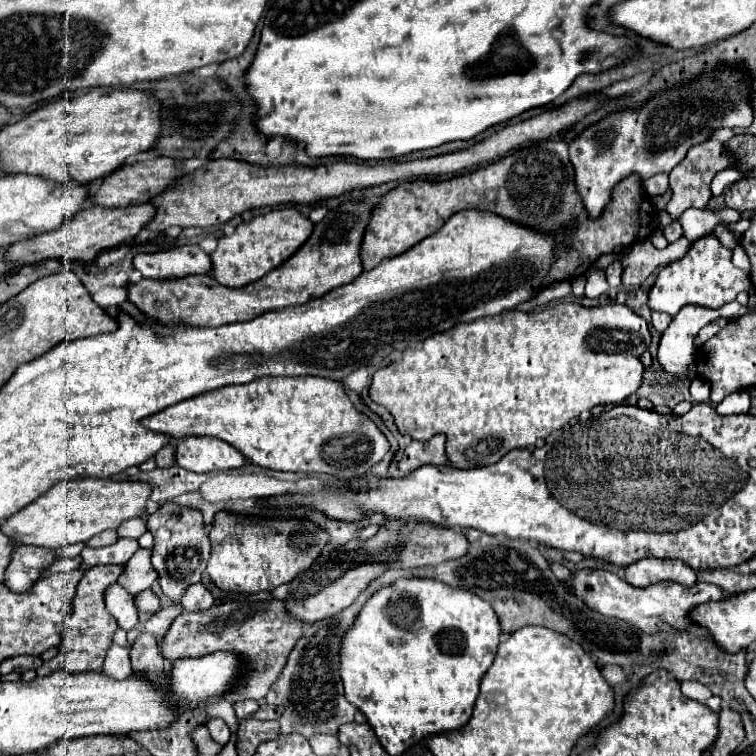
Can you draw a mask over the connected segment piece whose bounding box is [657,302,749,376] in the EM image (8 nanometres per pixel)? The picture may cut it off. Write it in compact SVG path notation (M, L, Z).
M729 302L725 304L723 308L705 308L705 306L683 306L679 310L677 316L673 316L669 328L661 334L661 342L659 342L659 354L657 354L657 360L659 364L669 372L669 374L679 374L679 376L687 376L687 366L695 360L695 338L699 334L699 330L703 326L707 326L709 322L717 320L719 316L725 316L725 318L737 318L737 316L743 316L747 314L747 306L741 306L739 302Z

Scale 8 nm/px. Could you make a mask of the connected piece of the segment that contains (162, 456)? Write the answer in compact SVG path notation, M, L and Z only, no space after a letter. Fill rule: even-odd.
M171 444L163 446L157 454L155 454L155 462L157 468L171 468L175 464L175 448Z

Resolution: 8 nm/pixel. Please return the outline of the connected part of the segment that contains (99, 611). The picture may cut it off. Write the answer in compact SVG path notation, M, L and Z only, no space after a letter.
M97 564L91 570L83 574L83 580L79 582L79 592L75 594L75 606L69 622L65 624L65 630L61 634L59 654L47 662L43 662L37 668L37 676L49 676L55 670L69 670L69 672L95 672L103 666L105 654L109 646L113 644L113 636L119 630L119 624L113 620L113 616L105 610L103 592L109 584L117 582L119 574L123 572L125 564Z

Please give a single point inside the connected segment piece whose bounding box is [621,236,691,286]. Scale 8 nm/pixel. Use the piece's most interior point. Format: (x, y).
(644, 258)

